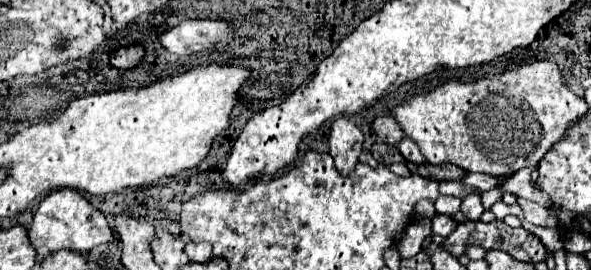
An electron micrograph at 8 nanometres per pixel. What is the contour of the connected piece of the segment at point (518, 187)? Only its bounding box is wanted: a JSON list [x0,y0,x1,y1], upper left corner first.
[503,166,552,209]

